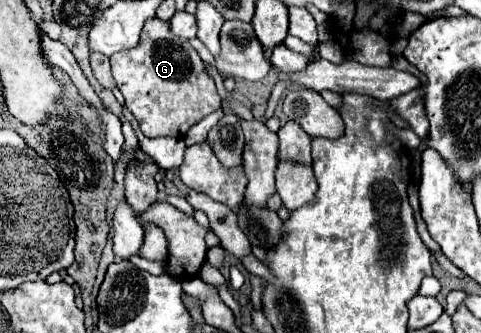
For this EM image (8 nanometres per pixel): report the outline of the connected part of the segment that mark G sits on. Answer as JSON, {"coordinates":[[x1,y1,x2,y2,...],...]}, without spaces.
{"coordinates":[[159,18,145,22,135,48,111,56,111,68,115,84,125,98,125,108,135,116,139,130,147,138,183,138,193,124,221,108,215,82,207,74,207,68,203,70,199,54,191,48,189,40,175,36,167,22]]}

